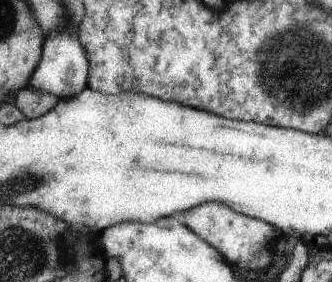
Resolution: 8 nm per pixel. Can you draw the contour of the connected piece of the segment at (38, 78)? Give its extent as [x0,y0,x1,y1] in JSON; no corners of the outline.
[24,31,87,99]

